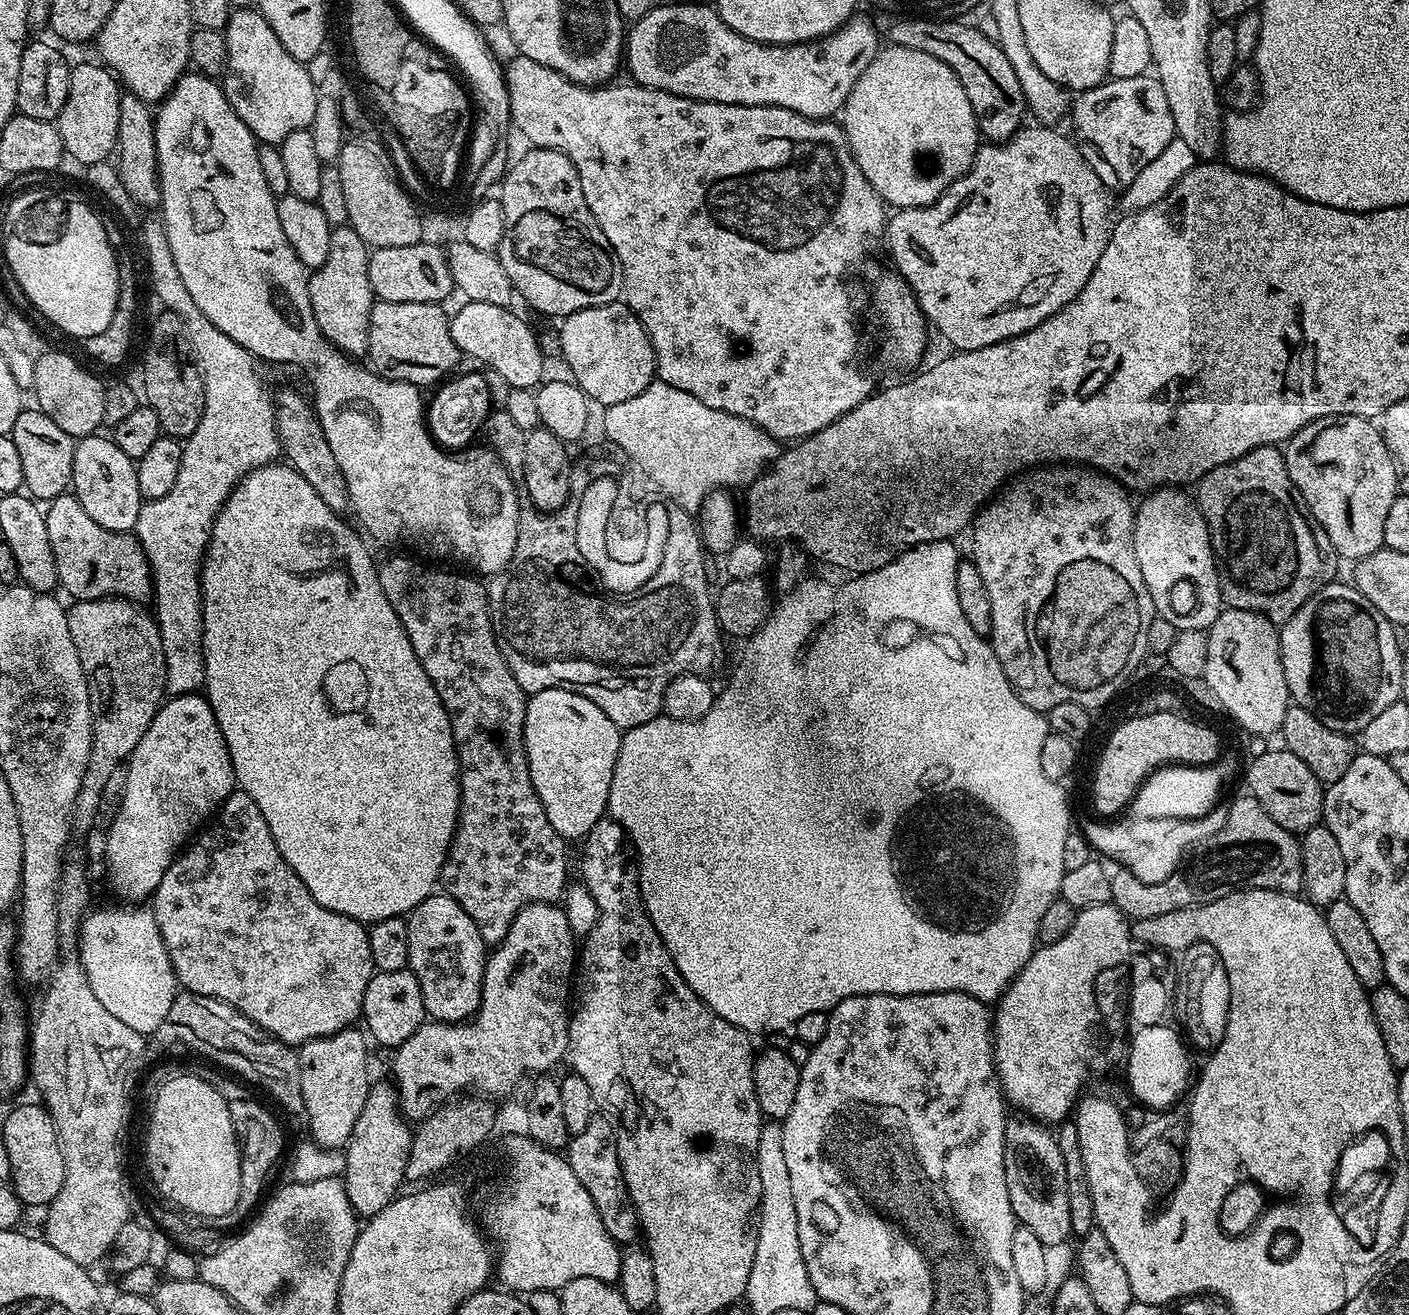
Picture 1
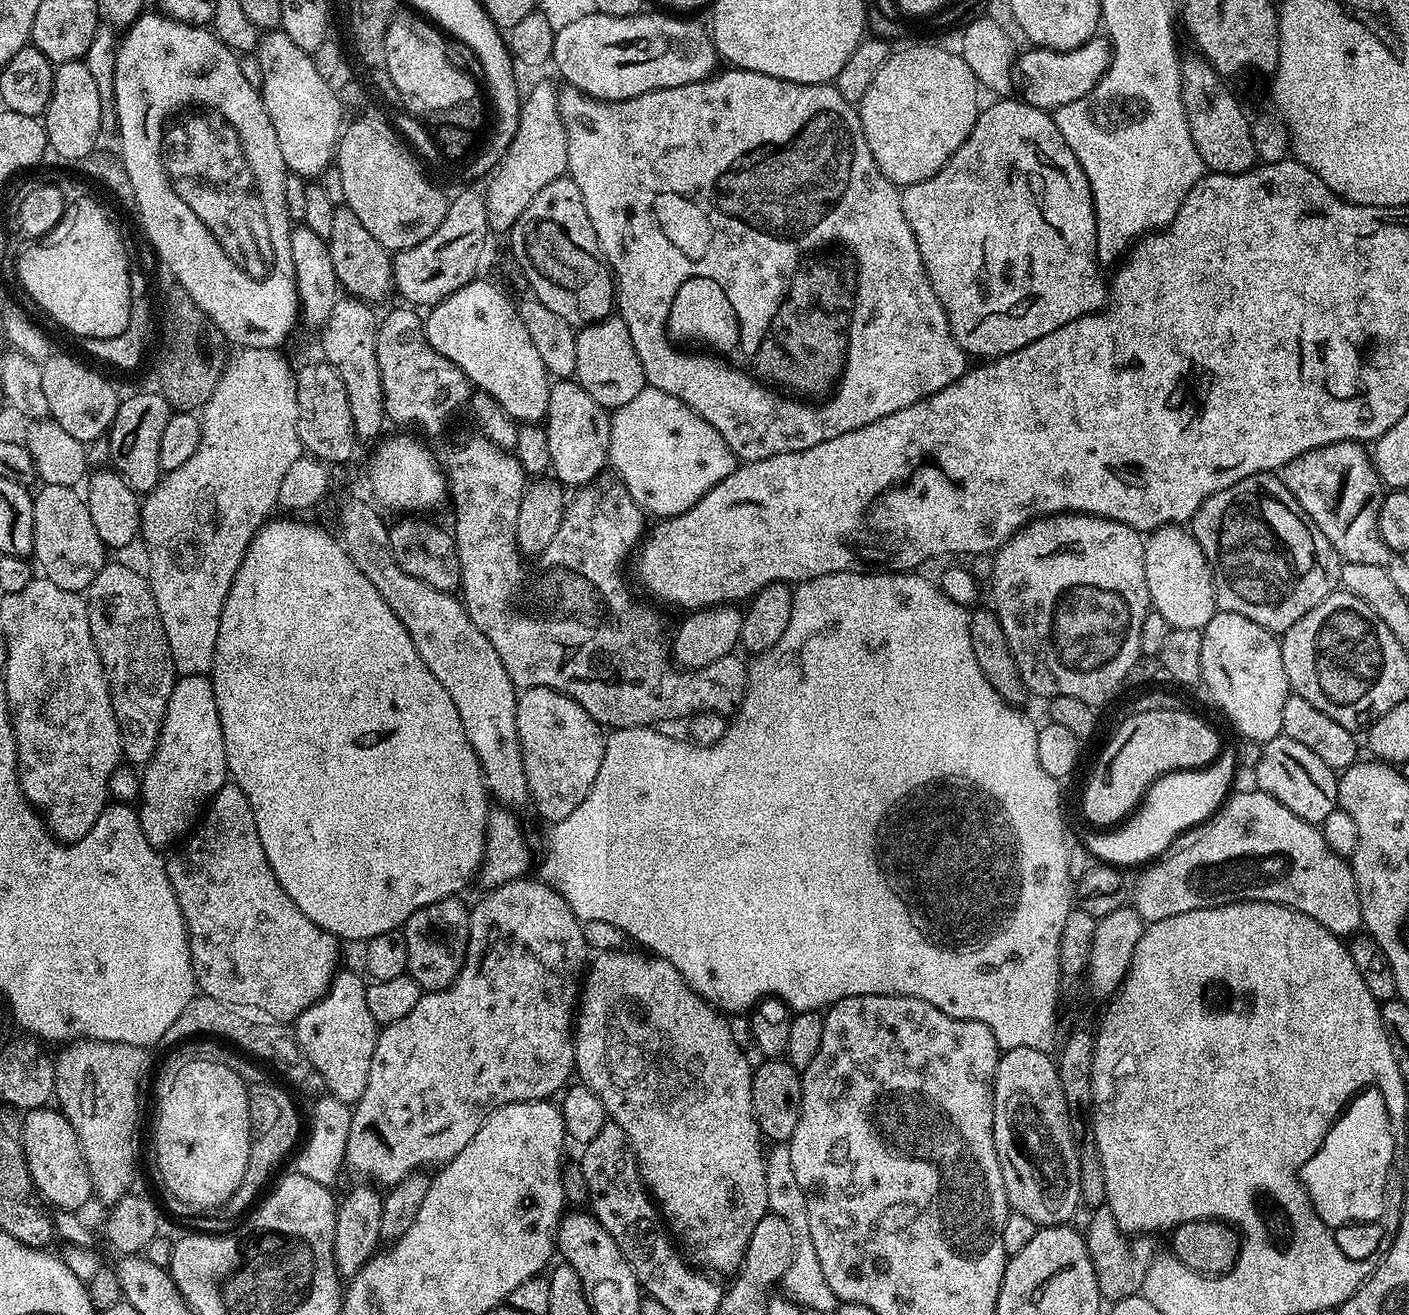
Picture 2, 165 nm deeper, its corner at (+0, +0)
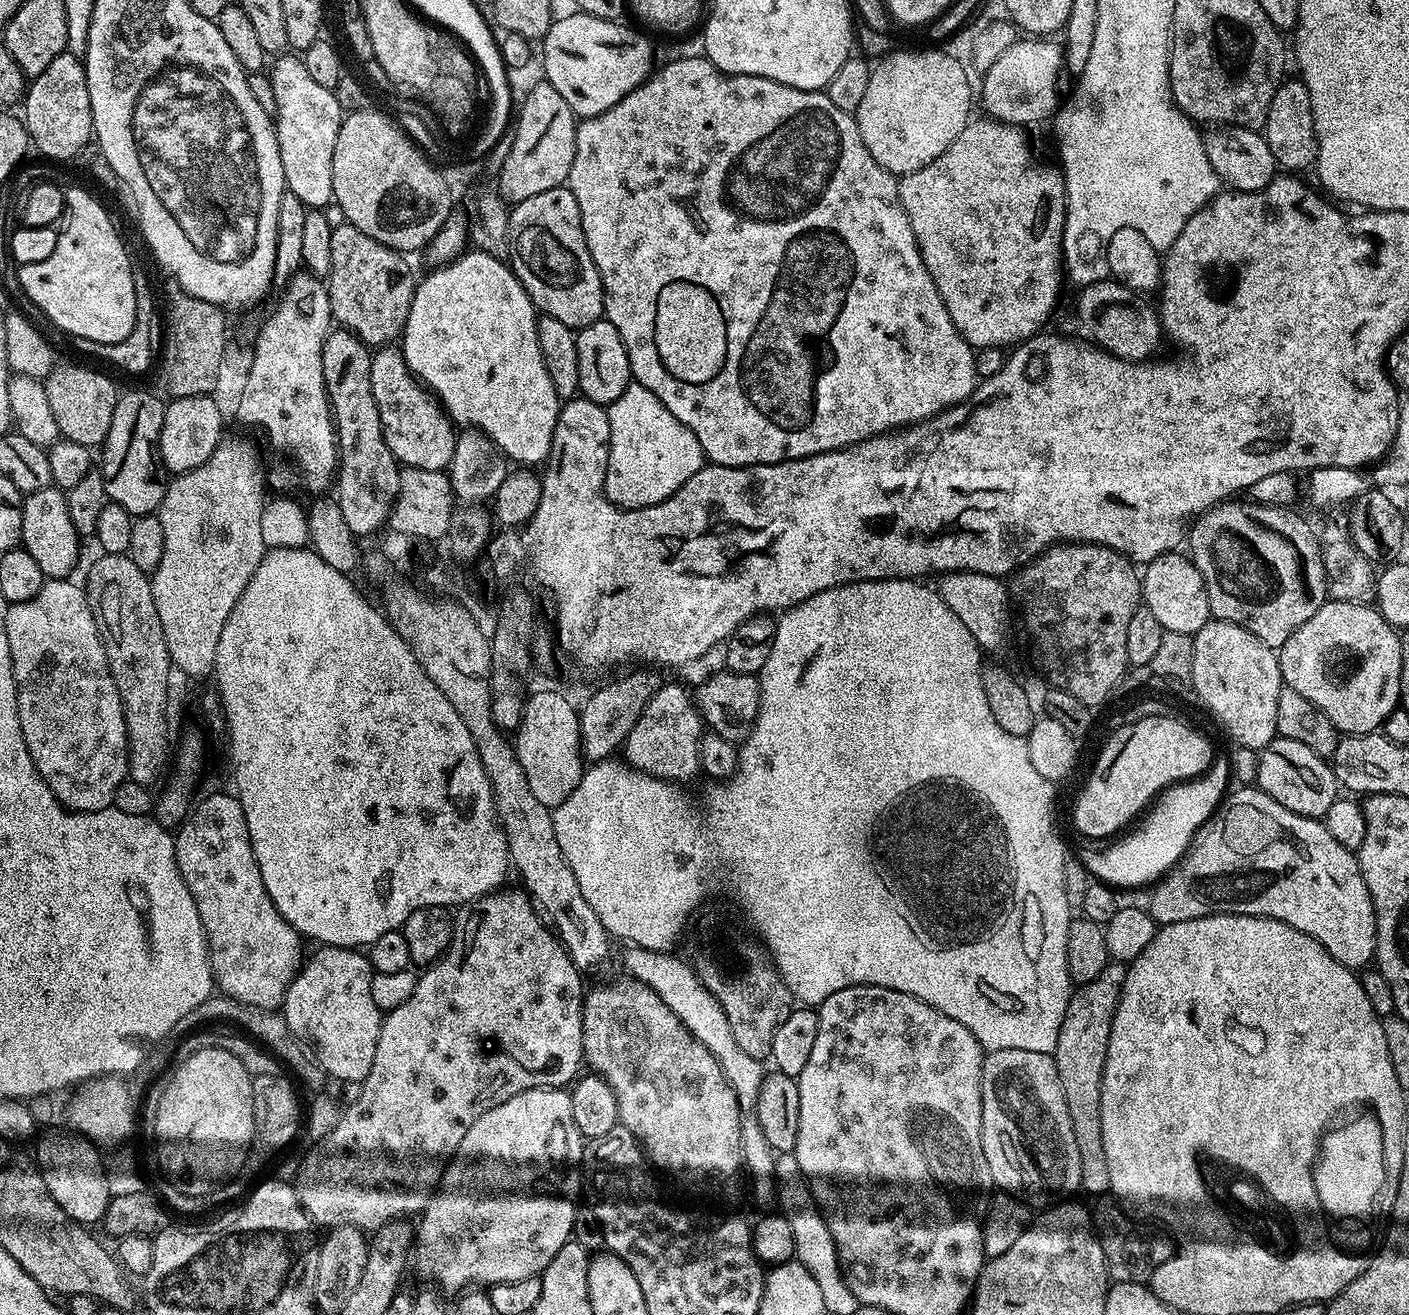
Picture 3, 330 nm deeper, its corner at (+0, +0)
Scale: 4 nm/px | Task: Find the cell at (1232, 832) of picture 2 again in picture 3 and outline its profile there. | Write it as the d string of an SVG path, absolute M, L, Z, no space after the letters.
M1240 786L1236 789L1238 789L1236 793L1233 791L1231 794L1225 795L1220 807L1197 830L1196 836L1184 857L1170 871L1165 872L1155 887L1151 889L1151 891L1153 890L1152 901L1146 904L1146 911L1152 915L1152 919L1160 926L1173 924L1174 922L1190 922L1194 918L1221 914L1265 916L1271 920L1286 922L1286 926L1294 926L1294 930L1302 930L1302 934L1314 938L1335 960L1342 962L1342 966L1353 970L1367 969L1369 967L1367 964L1371 965L1376 955L1376 910L1370 890L1366 886L1366 878L1362 876L1357 853L1353 849L1342 846L1342 842L1338 842L1338 838L1334 838L1334 834L1328 829L1327 823L1310 816L1299 816L1290 810L1286 810L1286 806L1274 802L1274 798L1270 798L1265 792L1261 792L1259 787Z

